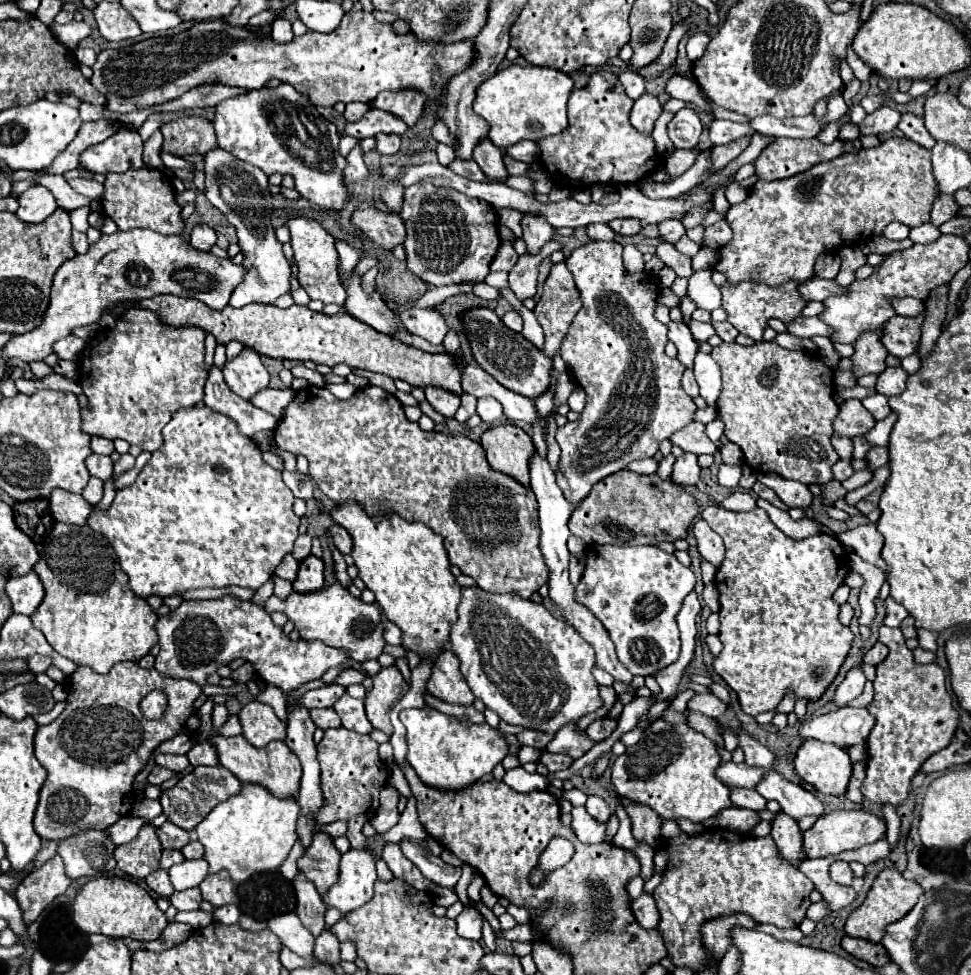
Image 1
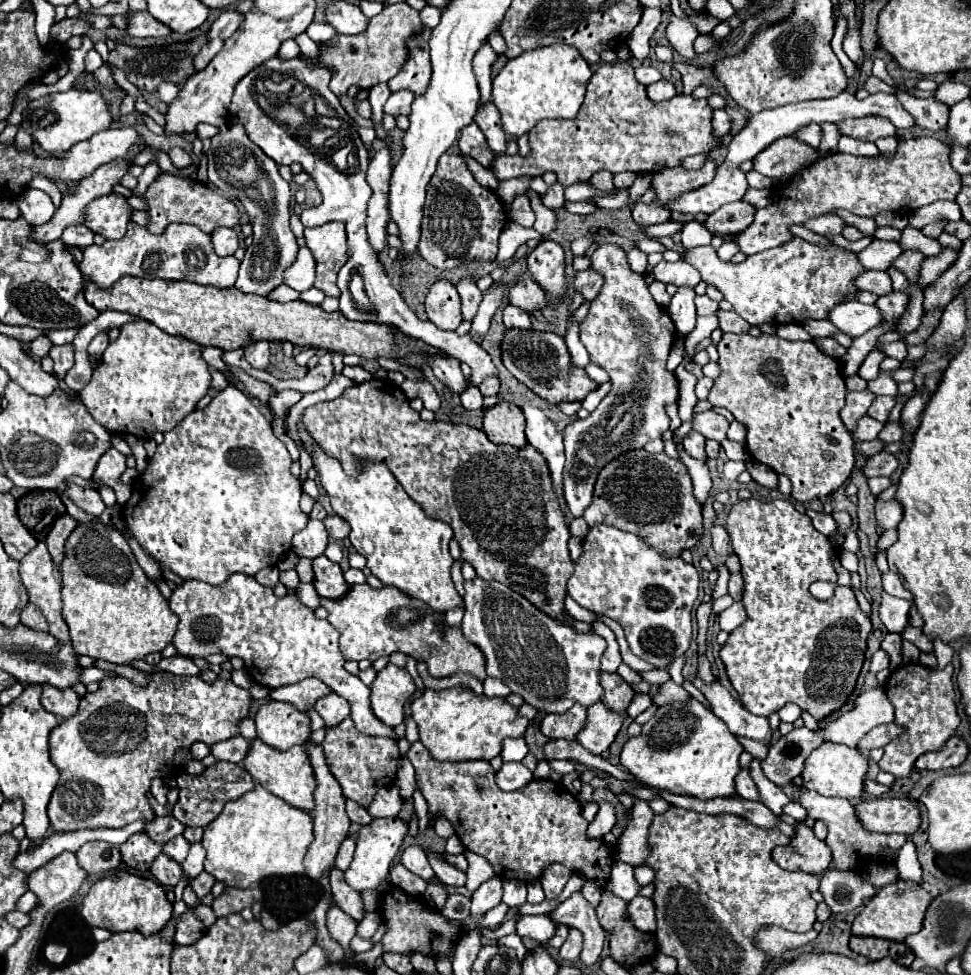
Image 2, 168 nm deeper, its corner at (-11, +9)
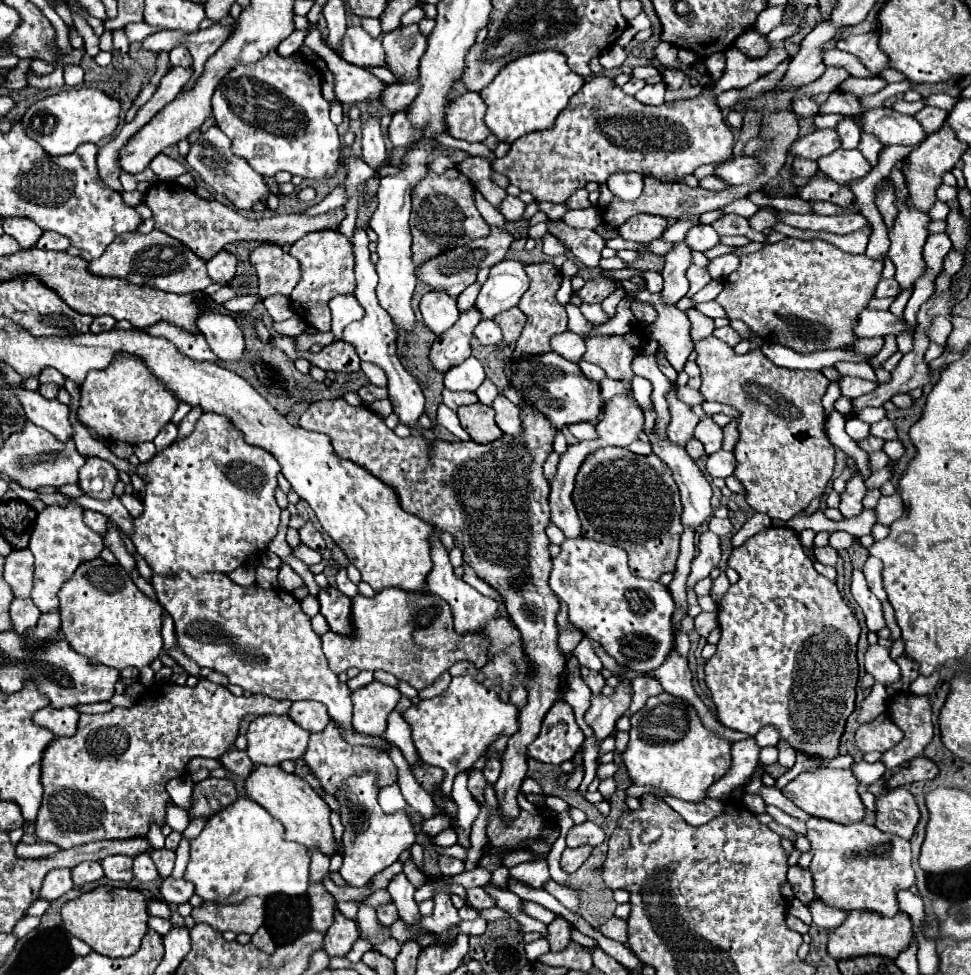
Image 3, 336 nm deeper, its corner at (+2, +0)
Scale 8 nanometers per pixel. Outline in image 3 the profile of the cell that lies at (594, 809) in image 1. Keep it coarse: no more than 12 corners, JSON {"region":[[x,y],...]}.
{"region":[[590,844],[566,848],[560,860],[562,870],[576,872],[592,852]]}

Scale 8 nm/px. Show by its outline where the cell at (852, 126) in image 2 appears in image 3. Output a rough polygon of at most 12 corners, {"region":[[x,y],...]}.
{"region":[[818,128],[790,146],[794,156],[818,160],[840,148],[836,128]]}

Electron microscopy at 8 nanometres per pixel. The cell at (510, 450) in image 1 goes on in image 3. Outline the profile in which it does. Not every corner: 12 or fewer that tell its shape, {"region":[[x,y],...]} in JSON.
{"region":[[484,404],[458,410],[462,428],[478,444],[504,436]]}

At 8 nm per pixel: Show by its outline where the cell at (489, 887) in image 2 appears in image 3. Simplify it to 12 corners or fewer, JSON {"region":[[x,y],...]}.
{"region":[[482,888],[466,890],[470,908],[490,908],[494,900]]}

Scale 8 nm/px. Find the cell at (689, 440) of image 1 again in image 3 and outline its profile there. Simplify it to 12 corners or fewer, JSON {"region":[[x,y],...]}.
{"region":[[704,416],[694,438],[704,444],[706,454],[720,450],[722,428]]}

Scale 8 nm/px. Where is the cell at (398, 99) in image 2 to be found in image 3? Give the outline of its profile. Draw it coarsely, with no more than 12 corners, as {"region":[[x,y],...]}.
{"region":[[416,82],[392,84],[382,92],[384,112],[408,108]]}

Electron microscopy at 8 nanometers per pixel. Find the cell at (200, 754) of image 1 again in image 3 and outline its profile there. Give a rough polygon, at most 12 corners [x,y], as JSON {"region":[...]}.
{"region":[[228,750],[220,762],[234,778],[246,780],[254,764],[244,750]]}

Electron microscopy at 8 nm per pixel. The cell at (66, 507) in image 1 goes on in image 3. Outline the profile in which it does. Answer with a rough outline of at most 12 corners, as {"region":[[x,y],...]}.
{"region":[[84,510],[84,522],[98,534],[106,532],[106,516]]}

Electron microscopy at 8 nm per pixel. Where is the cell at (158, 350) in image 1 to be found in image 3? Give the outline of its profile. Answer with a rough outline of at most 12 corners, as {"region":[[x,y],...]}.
{"region":[[140,356],[82,382],[78,418],[108,442],[156,438],[180,400]]}

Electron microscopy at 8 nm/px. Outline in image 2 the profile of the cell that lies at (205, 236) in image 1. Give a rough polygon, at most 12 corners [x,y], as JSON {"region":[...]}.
{"region":[[219,227],[213,233],[215,253],[233,255],[239,249],[237,233]]}

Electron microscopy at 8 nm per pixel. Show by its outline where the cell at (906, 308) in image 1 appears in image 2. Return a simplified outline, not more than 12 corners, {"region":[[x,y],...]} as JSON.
{"region":[[865,271],[855,285],[881,297],[891,291],[887,271]]}

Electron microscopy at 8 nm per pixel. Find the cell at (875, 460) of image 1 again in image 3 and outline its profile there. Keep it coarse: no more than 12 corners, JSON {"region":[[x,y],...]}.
{"region":[[888,418],[872,424],[870,434],[896,440],[896,428]]}

